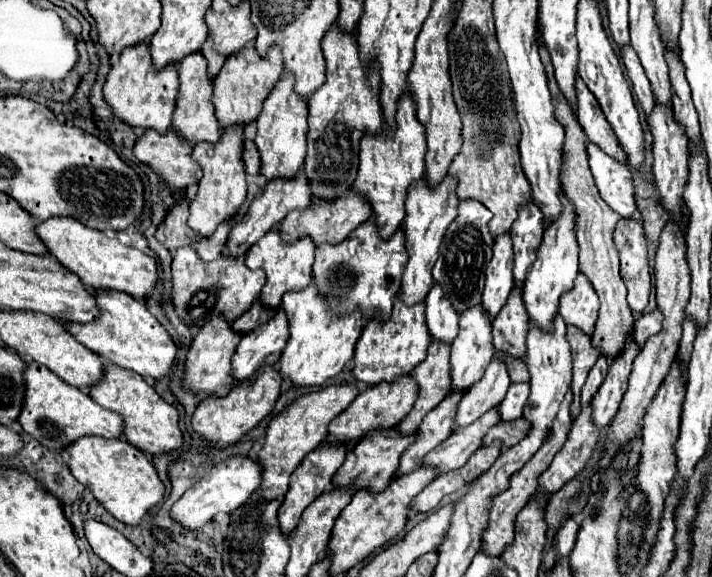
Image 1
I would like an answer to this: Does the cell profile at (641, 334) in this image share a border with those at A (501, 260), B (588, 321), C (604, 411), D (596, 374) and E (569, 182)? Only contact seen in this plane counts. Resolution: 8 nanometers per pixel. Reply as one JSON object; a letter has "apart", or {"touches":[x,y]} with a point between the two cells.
{"A":"apart","B":"apart","C":{"touches":[635,341]},"D":"apart","E":{"touches":[633,325]}}

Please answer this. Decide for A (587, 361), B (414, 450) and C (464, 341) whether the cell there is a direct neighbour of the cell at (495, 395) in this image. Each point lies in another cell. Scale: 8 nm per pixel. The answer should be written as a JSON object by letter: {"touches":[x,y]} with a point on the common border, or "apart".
{"A":"apart","B":{"touches":[456,411]},"C":{"touches":[482,375]}}

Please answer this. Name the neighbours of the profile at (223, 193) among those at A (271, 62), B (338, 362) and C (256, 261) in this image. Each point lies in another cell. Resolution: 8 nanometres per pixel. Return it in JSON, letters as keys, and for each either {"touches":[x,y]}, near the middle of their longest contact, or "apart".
{"A":{"touches":[232,125]},"B":"apart","C":"apart"}

